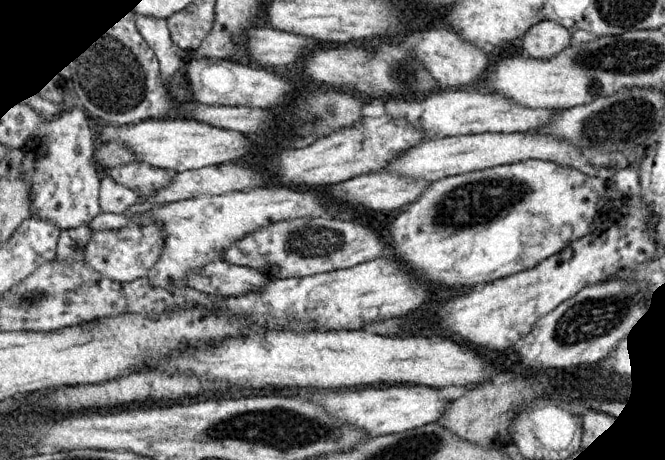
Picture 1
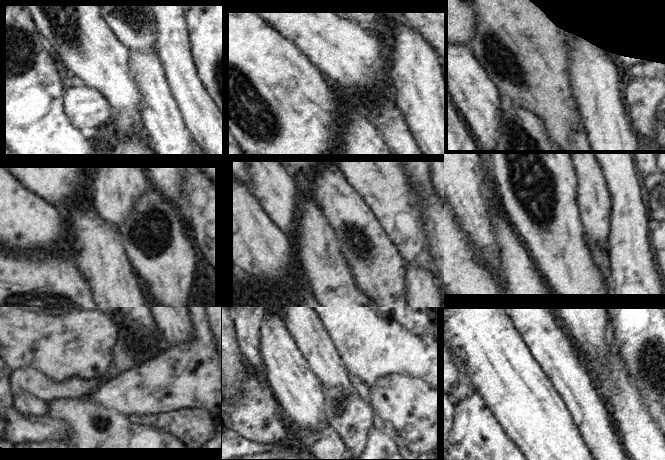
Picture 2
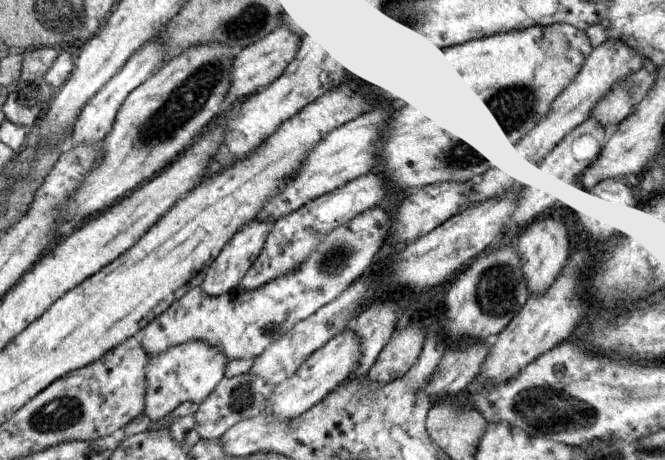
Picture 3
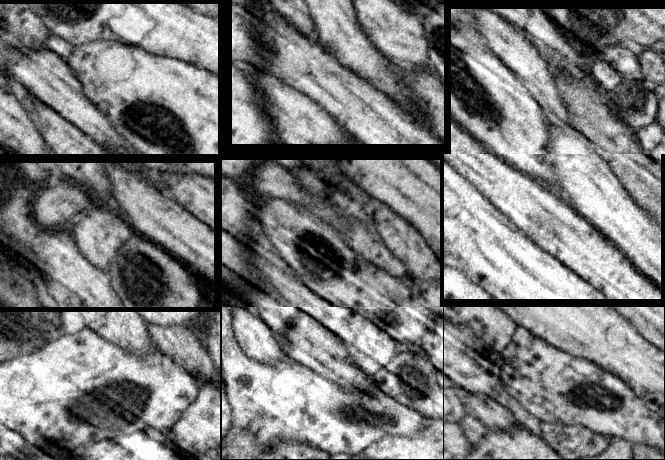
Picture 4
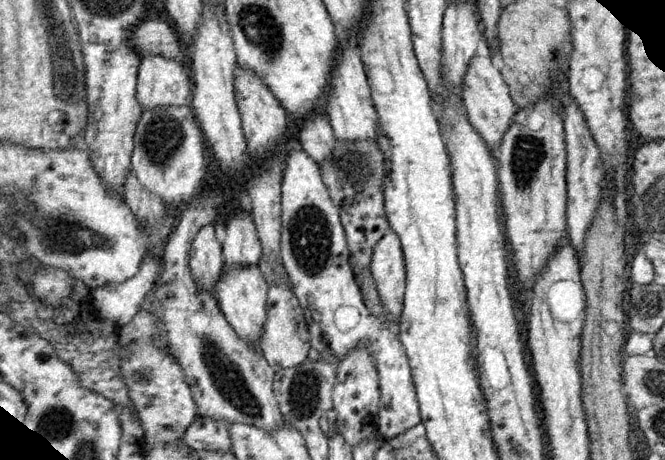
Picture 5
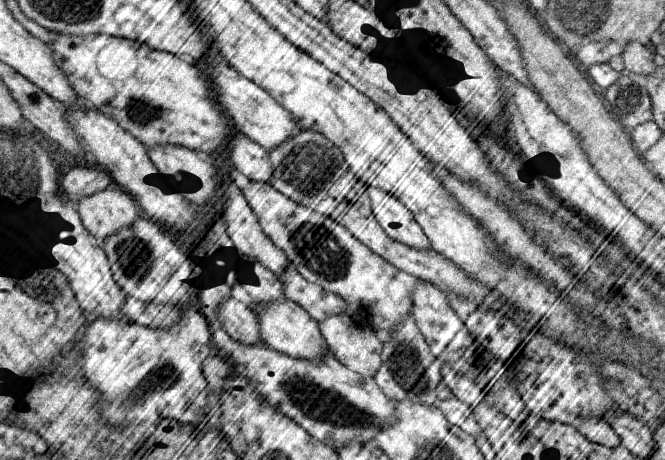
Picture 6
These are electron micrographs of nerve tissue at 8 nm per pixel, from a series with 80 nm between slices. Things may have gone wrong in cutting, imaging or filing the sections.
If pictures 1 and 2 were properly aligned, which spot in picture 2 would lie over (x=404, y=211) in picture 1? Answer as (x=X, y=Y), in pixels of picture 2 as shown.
(x=299, y=179)

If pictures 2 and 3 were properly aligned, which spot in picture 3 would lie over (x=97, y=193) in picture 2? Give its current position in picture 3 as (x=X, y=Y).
(x=551, y=287)

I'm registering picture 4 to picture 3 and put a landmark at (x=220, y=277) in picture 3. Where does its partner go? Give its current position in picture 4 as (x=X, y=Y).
(x=433, y=273)

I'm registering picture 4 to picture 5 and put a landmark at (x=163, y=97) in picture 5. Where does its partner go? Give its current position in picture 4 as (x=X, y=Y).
(x=109, y=238)

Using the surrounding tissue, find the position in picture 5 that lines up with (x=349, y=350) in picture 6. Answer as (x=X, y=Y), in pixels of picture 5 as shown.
(x=272, y=335)

